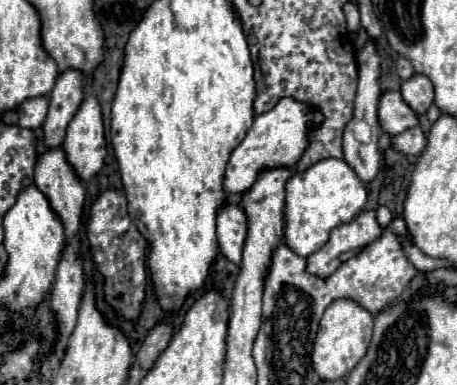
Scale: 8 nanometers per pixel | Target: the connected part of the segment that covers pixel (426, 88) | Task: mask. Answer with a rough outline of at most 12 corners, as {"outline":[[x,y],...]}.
{"outline":[[425,75],[401,83],[401,95],[417,115],[433,103],[433,83]]}

